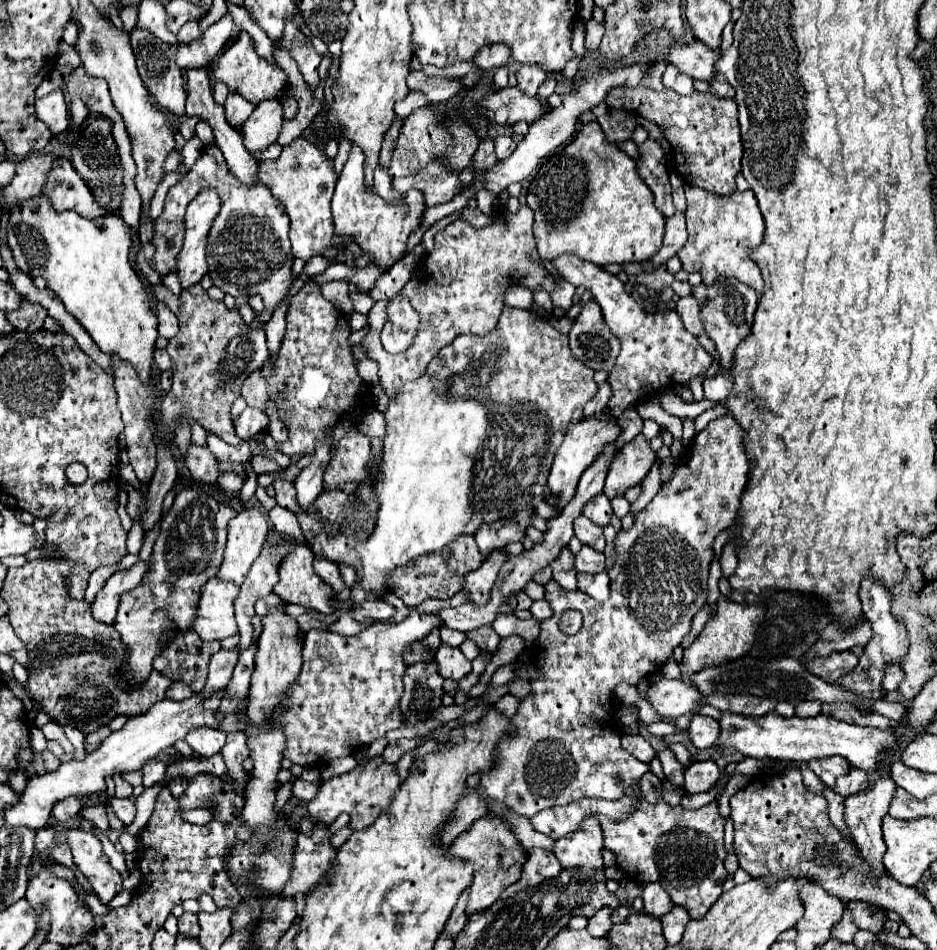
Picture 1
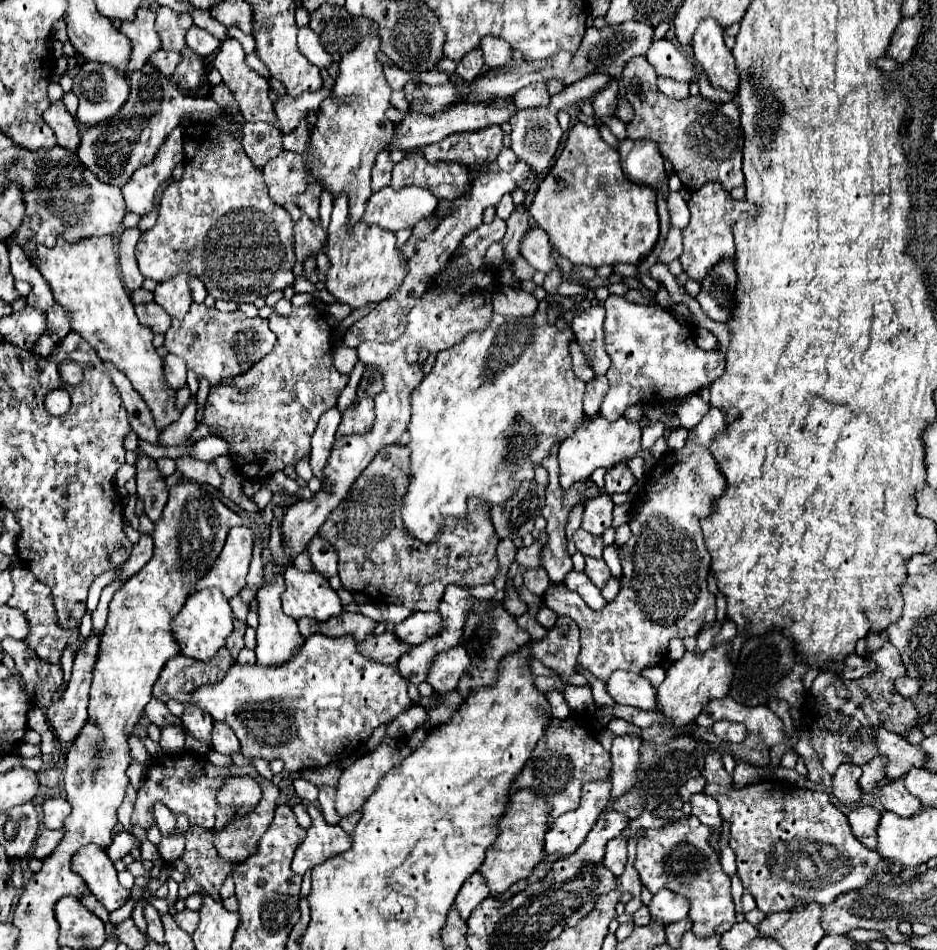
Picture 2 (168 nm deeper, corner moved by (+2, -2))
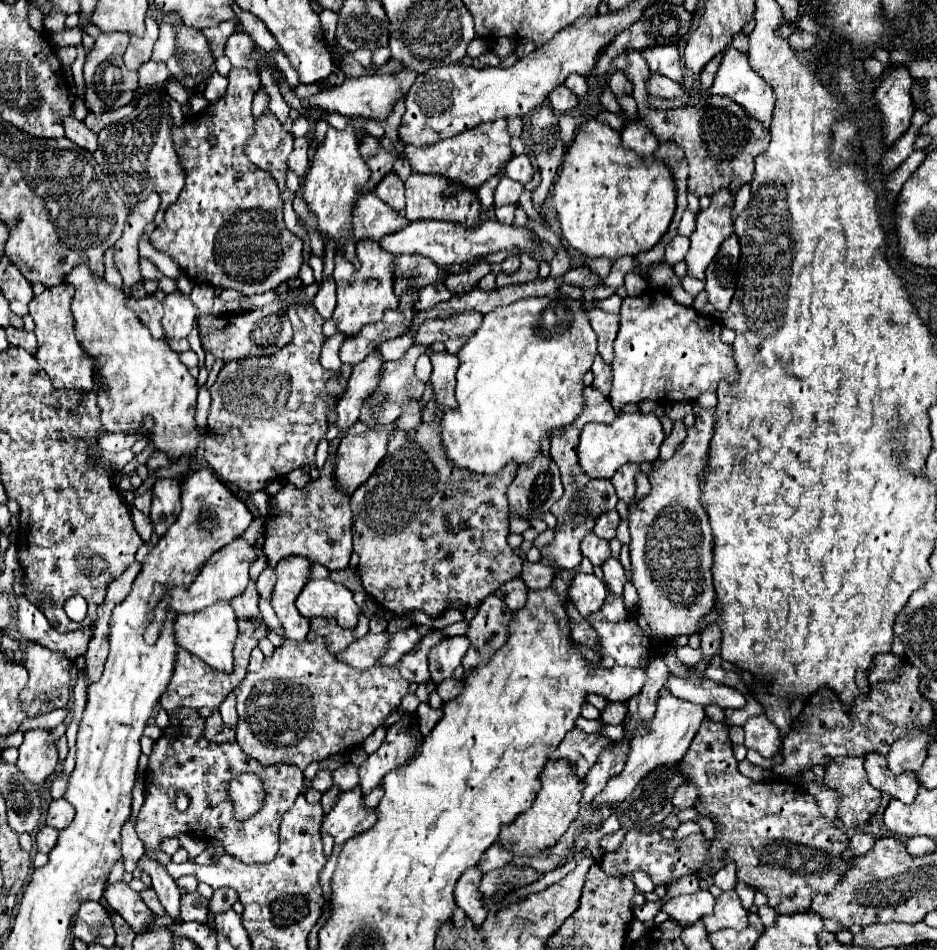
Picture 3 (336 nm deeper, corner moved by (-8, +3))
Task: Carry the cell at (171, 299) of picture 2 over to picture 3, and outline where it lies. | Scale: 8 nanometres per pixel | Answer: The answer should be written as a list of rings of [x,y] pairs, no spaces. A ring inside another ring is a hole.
[[[173,290],[171,294],[165,296],[163,308],[165,308],[165,316],[163,316],[165,338],[189,336],[189,332],[193,328],[195,314],[197,314],[197,308],[191,302],[191,298],[181,294],[179,290]]]

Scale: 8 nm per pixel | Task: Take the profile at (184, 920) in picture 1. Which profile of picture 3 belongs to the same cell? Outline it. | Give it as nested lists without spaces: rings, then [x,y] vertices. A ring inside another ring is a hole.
[[[189,892],[181,898],[181,918],[183,922],[209,924],[209,900],[199,892]]]

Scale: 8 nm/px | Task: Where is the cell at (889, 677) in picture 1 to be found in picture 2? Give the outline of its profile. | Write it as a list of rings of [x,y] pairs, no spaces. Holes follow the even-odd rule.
[[[901,677],[895,681],[895,689],[903,695],[903,697],[915,697],[921,689],[921,679],[911,679],[911,677]]]

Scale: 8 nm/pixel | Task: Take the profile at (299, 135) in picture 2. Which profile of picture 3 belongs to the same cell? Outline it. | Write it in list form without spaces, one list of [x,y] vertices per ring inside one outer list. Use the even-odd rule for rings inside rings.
[[[309,136],[295,138],[295,148],[293,148],[291,156],[287,158],[289,168],[295,170],[299,176],[305,176],[305,172],[307,172],[307,166],[309,166],[309,146],[311,146],[311,138]]]

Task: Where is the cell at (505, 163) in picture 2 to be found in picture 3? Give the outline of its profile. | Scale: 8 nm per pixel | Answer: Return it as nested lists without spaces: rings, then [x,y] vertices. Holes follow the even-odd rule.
[[[519,154],[519,156],[513,156],[505,168],[505,174],[511,178],[511,180],[517,180],[517,182],[529,182],[533,178],[533,162],[527,154]]]

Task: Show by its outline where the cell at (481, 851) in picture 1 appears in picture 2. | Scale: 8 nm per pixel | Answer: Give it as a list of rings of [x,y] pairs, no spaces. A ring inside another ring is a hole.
[[[519,789],[511,795],[507,813],[499,819],[499,837],[487,849],[487,857],[481,865],[481,873],[491,889],[491,893],[505,893],[515,881],[527,879],[531,871],[541,863],[545,851],[545,833],[549,831],[551,807],[545,799],[539,799],[531,789]]]

